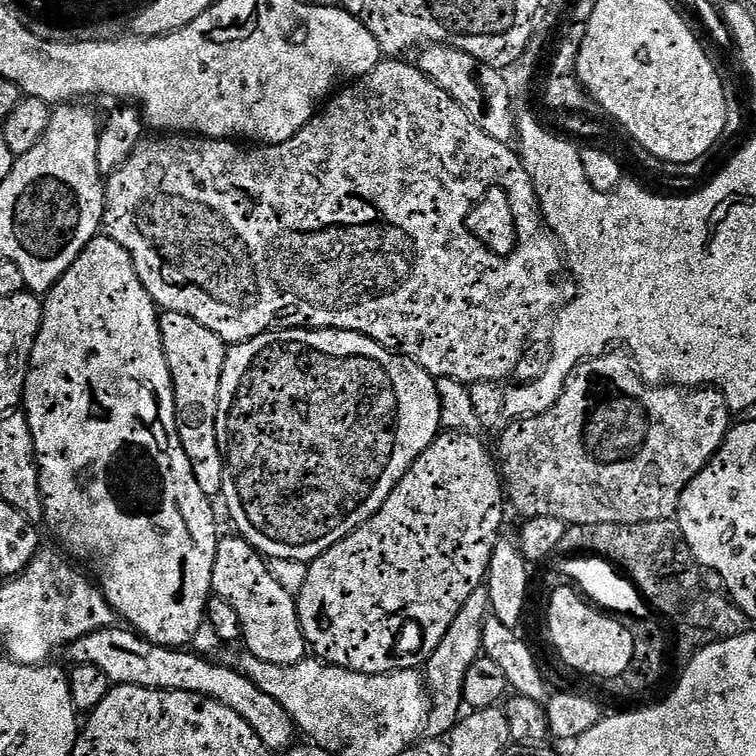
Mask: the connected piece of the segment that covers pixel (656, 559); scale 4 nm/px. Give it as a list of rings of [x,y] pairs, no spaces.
[[[675,519],[641,524],[574,524],[568,527],[566,534],[562,534],[559,551],[568,552],[564,554],[595,554],[619,566],[640,589],[641,596],[652,608],[664,608],[664,612],[672,612],[672,616],[680,616],[680,620],[692,620],[692,624],[708,624],[708,628],[720,628],[720,632],[749,631],[748,616],[740,616],[740,612],[736,612],[736,608],[728,608],[720,596],[708,596],[708,592],[700,588],[696,572],[692,572],[692,564],[688,564],[688,552],[684,552],[684,544],[680,544],[680,532],[676,532]]]

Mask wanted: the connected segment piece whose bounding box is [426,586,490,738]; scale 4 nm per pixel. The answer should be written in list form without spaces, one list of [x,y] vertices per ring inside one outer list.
[[[481,586],[466,598],[462,605],[462,610],[458,610],[458,618],[450,622],[450,630],[446,630],[446,638],[434,650],[434,654],[429,658],[426,665],[426,683],[430,697],[430,707],[428,709],[428,723],[426,732],[432,738],[444,738],[451,733],[461,719],[464,703],[464,683],[466,682],[466,670],[474,666],[474,662],[480,659],[482,649],[482,630],[484,623],[490,615],[490,605],[488,602],[487,587]]]

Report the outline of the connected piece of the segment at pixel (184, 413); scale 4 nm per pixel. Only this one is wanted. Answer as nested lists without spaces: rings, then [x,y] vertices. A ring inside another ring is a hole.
[[[164,312],[160,316],[160,337],[172,375],[172,389],[176,395],[176,429],[182,450],[186,450],[186,458],[190,458],[190,466],[194,470],[198,486],[202,486],[202,494],[209,498],[219,497],[224,491],[226,456],[222,451],[221,437],[220,440],[216,437],[216,419],[220,416],[220,383],[224,380],[224,359],[227,358],[229,349],[224,340],[218,338],[218,334],[206,330],[202,322],[194,322],[194,318],[177,312]]]

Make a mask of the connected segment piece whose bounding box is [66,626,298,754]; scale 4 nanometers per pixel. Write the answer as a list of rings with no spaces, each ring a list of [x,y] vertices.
[[[103,628],[67,645],[66,653],[68,652],[69,658],[72,659],[71,663],[98,666],[113,685],[133,684],[143,688],[162,688],[165,692],[197,692],[199,696],[217,700],[234,710],[238,718],[242,718],[255,730],[269,753],[284,754],[293,747],[298,729],[293,724],[290,714],[286,714],[286,710],[282,710],[282,706],[278,706],[278,702],[274,702],[270,694],[258,690],[258,686],[254,686],[254,682],[250,682],[234,666],[228,665],[227,668],[224,664],[215,664],[212,658],[192,650],[152,644],[135,631],[124,628]]]

